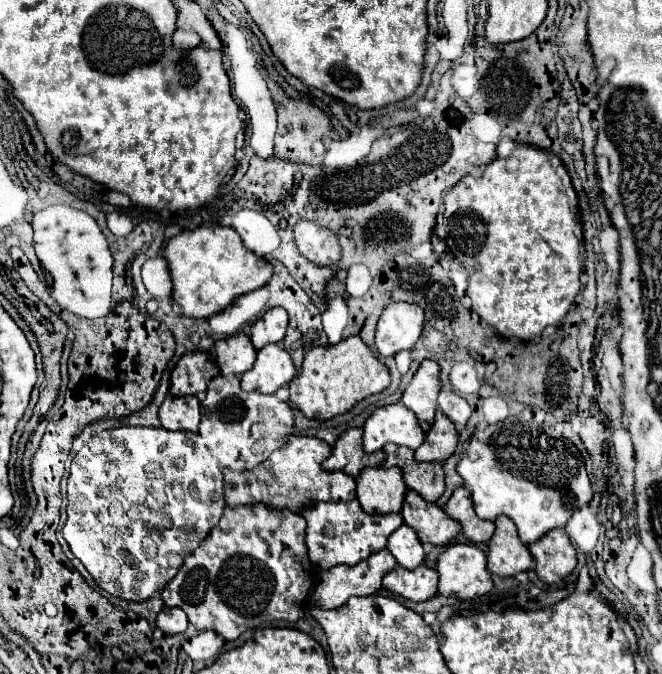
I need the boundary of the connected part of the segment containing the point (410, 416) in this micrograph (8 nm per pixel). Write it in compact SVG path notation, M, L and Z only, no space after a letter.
M403 402L393 406L377 408L363 426L363 450L377 452L387 442L403 444L407 448L419 448L425 440L425 432L421 430L417 416L405 408Z

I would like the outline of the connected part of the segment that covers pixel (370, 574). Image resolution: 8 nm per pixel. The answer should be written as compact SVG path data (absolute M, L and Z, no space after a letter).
M385 548L383 552L375 552L367 560L361 560L361 564L355 566L337 566L321 572L321 582L311 592L311 602L321 608L339 608L345 604L351 596L371 596L381 588L383 576L397 566L393 554Z

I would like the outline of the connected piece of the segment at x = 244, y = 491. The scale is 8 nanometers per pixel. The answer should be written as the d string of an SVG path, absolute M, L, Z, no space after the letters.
M291 436L289 442L275 450L259 468L249 472L233 472L223 468L223 490L225 502L229 508L245 506L263 502L271 508L289 508L293 512L301 512L303 506L319 500L333 500L333 502L349 502L355 498L355 480L345 472L325 472L321 466L323 460L329 456L331 446L319 438L309 436Z

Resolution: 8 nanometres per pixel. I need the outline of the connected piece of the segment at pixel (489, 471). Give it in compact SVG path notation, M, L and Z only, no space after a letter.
M507 418L501 424L477 430L457 464L457 472L471 490L475 512L483 520L505 514L519 530L519 538L531 544L553 528L565 528L575 510L593 500L593 488L577 446L549 424Z

